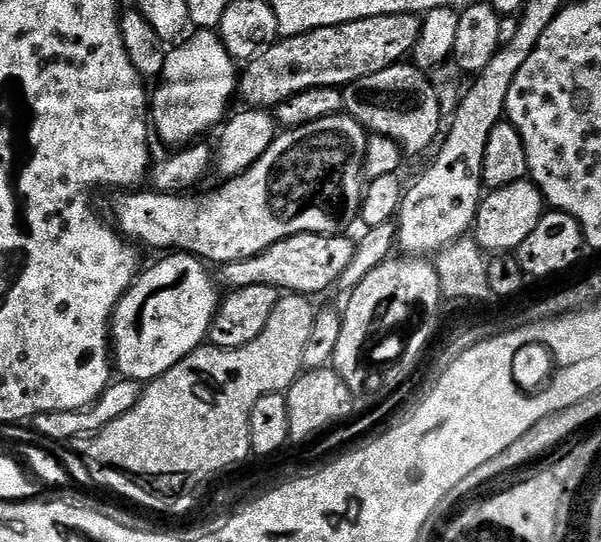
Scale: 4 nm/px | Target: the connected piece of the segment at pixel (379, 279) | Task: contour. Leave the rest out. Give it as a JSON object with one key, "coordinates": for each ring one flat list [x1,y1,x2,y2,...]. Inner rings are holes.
{"coordinates":[[407,254,389,258,370,270,356,289,347,293,346,300,348,305,342,308,342,335,331,367,356,394,368,384,372,360,380,360,376,372,382,379,389,380,392,386,399,385,407,372,415,370,420,351,431,342,440,324,442,297,435,263]]}

